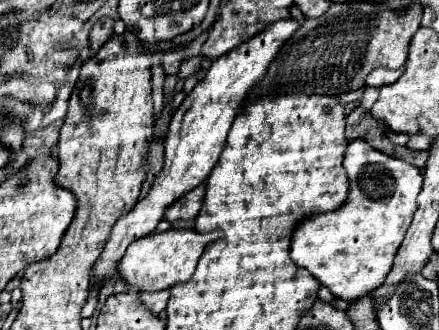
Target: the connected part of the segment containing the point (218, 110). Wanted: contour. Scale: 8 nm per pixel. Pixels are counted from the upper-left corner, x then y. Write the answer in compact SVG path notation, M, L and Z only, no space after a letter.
M306 18L278 20L270 26L266 26L262 32L258 32L250 40L236 46L234 50L212 60L212 66L208 68L206 76L194 86L194 90L184 98L184 102L180 104L180 108L172 116L170 130L164 140L164 166L162 166L162 172L156 176L150 192L146 194L146 198L138 200L130 212L122 214L116 220L110 240L106 242L104 252L100 254L100 258L96 260L94 270L92 270L92 278L96 282L102 282L104 278L116 274L118 272L116 266L118 266L120 258L124 256L128 244L134 242L136 238L152 234L156 224L162 220L164 210L172 202L176 202L182 194L200 186L208 178L208 174L212 172L212 168L216 166L216 162L222 154L232 120L234 120L240 104L244 102L248 90L254 84L258 84L260 78L264 78L264 74L268 72L268 66L278 56L284 42L302 26L304 20Z

